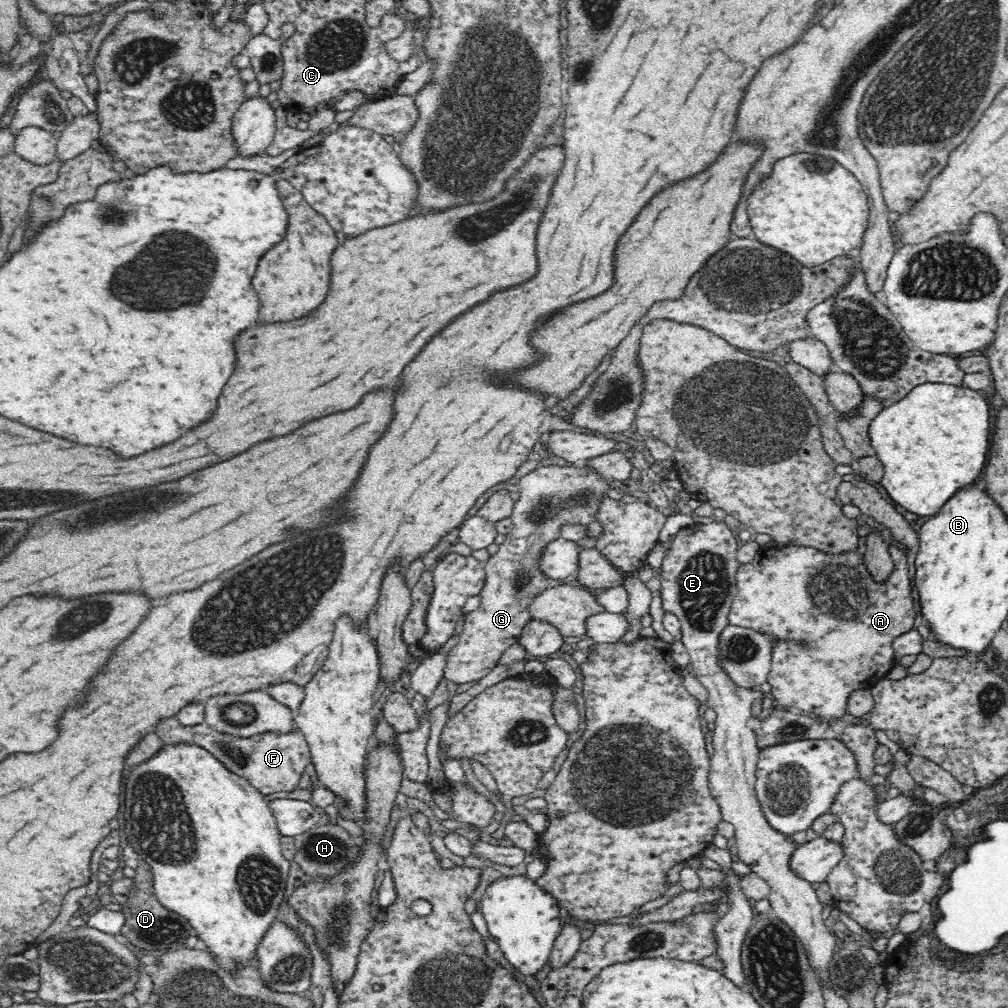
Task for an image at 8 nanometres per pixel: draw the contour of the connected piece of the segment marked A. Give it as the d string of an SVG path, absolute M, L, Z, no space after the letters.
M790 546L790 547L772 547L768 549L759 549L755 558L746 564L740 564L738 572L736 572L736 586L738 587L738 594L734 598L731 606L731 611L728 614L730 625L754 627L772 633L774 637L780 637L780 642L774 648L774 656L772 656L772 666L767 682L771 684L771 691L769 695L778 702L780 708L789 710L798 710L800 713L816 714L816 718L824 721L827 724L842 718L846 714L847 700L850 694L858 689L870 689L878 681L886 678L886 674L895 666L896 660L892 650L892 643L894 638L899 634L908 632L913 628L913 622L916 617L914 612L914 603L912 598L910 579L908 577L908 563L906 563L906 554L904 550L896 546L889 546L889 554L894 563L894 572L890 576L888 582L884 584L876 584L870 573L867 571L864 564L863 557L858 552L848 552L848 554L824 554L819 550L806 546Z

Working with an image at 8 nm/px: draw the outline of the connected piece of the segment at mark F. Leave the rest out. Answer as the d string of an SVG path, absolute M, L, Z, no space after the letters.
M176 716L170 720L160 720L156 726L156 734L164 740L164 744L198 744L206 748L216 759L221 760L226 768L238 776L246 778L262 795L280 791L293 791L311 763L311 753L307 740L299 730L288 735L265 733L258 737L240 739L214 730L204 720L201 723L186 725Z

